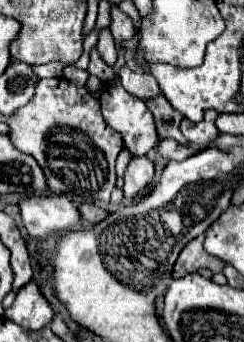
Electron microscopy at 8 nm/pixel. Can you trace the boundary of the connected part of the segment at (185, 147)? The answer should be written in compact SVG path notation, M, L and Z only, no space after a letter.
M161 140L159 142L159 152L161 156L169 158L169 160L185 160L201 150L205 150L207 146L201 146L201 144L191 144L191 142L185 142L185 144L179 144L175 140Z

